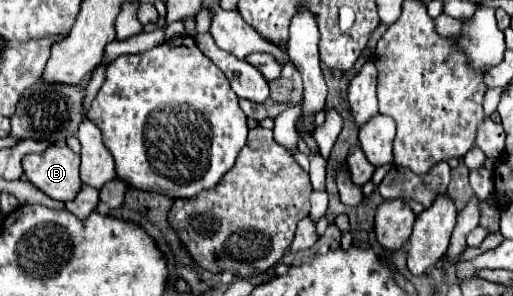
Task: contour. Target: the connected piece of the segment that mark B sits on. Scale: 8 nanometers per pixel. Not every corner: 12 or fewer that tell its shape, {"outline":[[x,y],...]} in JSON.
{"outline":[[67,145],[27,155],[37,189],[71,201],[83,185],[79,155]]}

